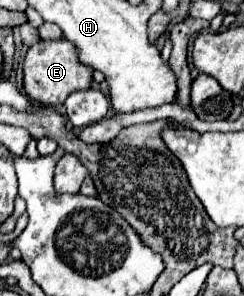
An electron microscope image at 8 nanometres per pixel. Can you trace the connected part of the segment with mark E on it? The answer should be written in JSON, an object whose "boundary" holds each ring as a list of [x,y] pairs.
{"boundary":[[[50,39],[34,43],[24,59],[24,91],[30,99],[42,105],[62,105],[64,99],[80,89],[88,89],[92,83],[92,69],[80,65],[76,59],[76,47],[66,39]]]}

